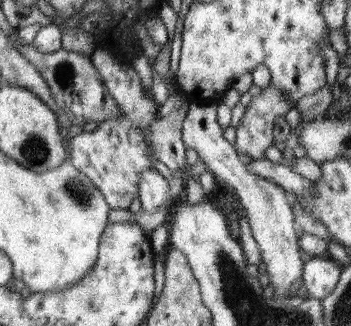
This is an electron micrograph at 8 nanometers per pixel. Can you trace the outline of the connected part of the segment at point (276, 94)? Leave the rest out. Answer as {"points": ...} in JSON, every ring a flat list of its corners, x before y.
{"points":[[270,83,268,87,264,87,258,97,250,99,250,105,246,107,246,111,244,111,244,115,242,115,242,121,240,121,240,125,236,127,236,143,234,143,236,153,244,153,244,157,248,157,248,159,262,161,264,151,266,151,268,147,272,147,272,141,274,141,274,137,272,137,274,119,276,119,276,117,284,117,290,109,296,109,296,105,288,103,288,101,284,99,284,95,282,95,280,89,272,87,272,83]]}

